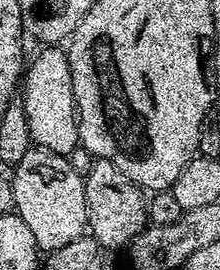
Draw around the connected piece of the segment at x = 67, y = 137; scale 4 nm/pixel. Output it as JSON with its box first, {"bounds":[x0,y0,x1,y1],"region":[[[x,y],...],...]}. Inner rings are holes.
{"bounds":[19,44,78,155],"region":[[[45,44],[37,55],[28,59],[23,70],[23,89],[19,104],[25,109],[29,137],[34,147],[56,154],[69,155],[78,149],[77,101],[73,95],[73,77],[68,53],[60,45]]]}

